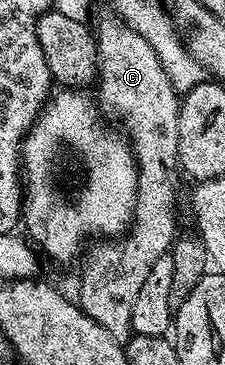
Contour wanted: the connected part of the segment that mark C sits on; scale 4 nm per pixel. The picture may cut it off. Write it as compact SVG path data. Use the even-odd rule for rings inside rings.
M110 16L97 26L97 43L99 45L99 72L97 87L103 93L103 102L131 121L135 132L133 139L134 156L138 163L138 194L136 196L133 225L126 235L127 243L120 250L103 250L91 258L91 263L83 270L83 283L79 286L78 306L101 328L105 328L114 338L126 340L131 337L131 317L133 303L141 292L141 284L145 284L153 263L168 253L171 243L177 237L175 231L175 174L177 155L179 153L179 103L180 95L173 88L165 68L161 68L161 60L147 40L133 28L129 28L118 17Z

